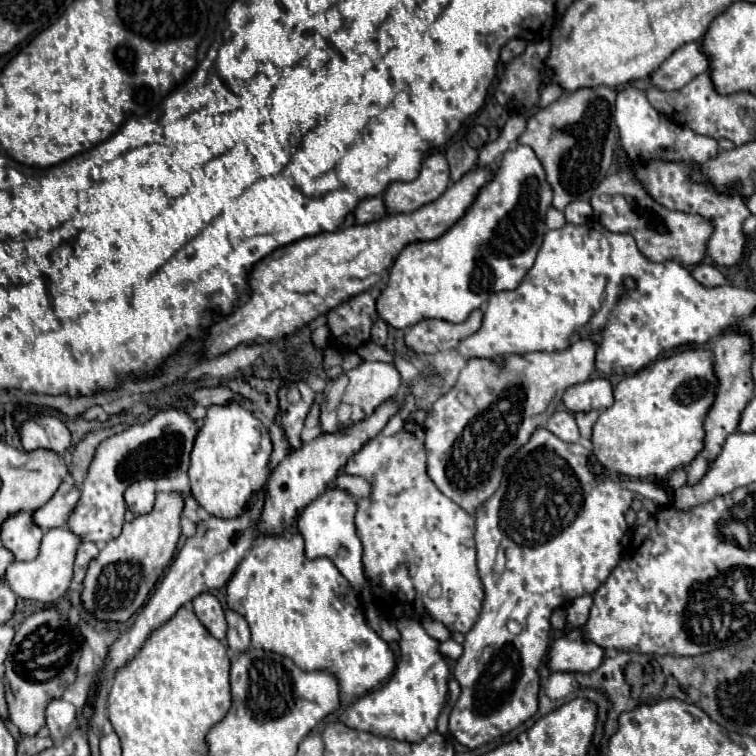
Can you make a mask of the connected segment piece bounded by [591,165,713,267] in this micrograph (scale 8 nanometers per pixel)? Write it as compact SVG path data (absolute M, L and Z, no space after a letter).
M629 165L627 169L621 169L613 175L607 175L597 191L593 191L591 195L591 207L595 211L595 217L599 219L599 223L613 231L613 233L629 233L631 237L635 237L637 241L637 247L639 251L651 259L651 261L677 261L681 265L697 265L701 263L705 257L707 257L707 243L709 243L709 237L713 233L713 225L701 217L701 215L689 215L689 213L681 213L681 211L671 211L667 207L663 207L661 203L657 203L647 191L645 191L645 185L635 177L635 171L633 167Z

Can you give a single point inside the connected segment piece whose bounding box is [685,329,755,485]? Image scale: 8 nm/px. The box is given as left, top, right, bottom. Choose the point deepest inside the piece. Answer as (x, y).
(733, 350)

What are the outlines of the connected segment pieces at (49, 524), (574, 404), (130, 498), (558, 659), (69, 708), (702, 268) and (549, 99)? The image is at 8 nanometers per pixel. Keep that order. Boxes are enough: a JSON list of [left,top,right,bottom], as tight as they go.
[[33,477,79,531],[563,377,613,413],[125,479,155,515],[549,629,605,673],[47,699,75,743],[691,263,727,287],[539,83,563,107]]

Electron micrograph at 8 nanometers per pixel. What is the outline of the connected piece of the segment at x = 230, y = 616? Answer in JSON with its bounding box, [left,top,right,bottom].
[225,609,251,653]

